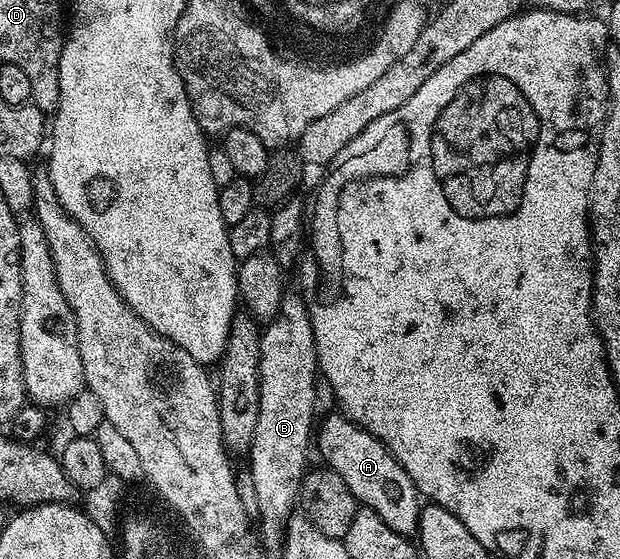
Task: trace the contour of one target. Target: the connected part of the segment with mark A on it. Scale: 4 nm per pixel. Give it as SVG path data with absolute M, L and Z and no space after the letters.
M334 411L325 422L315 429L315 449L321 452L326 466L337 472L350 488L351 495L364 508L375 511L391 531L412 538L419 530L423 498L418 493L411 475L403 471L401 464L391 455L391 451L375 435L350 421L344 413Z

